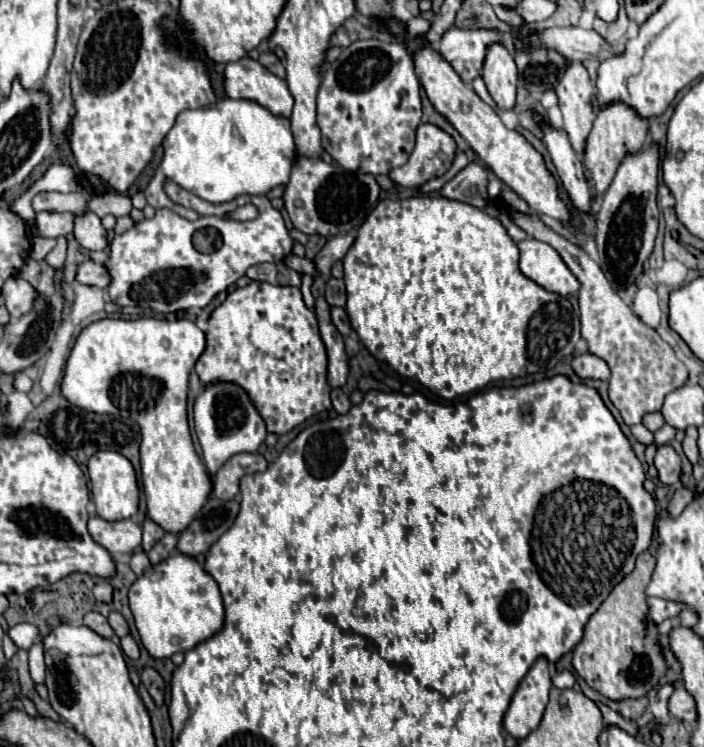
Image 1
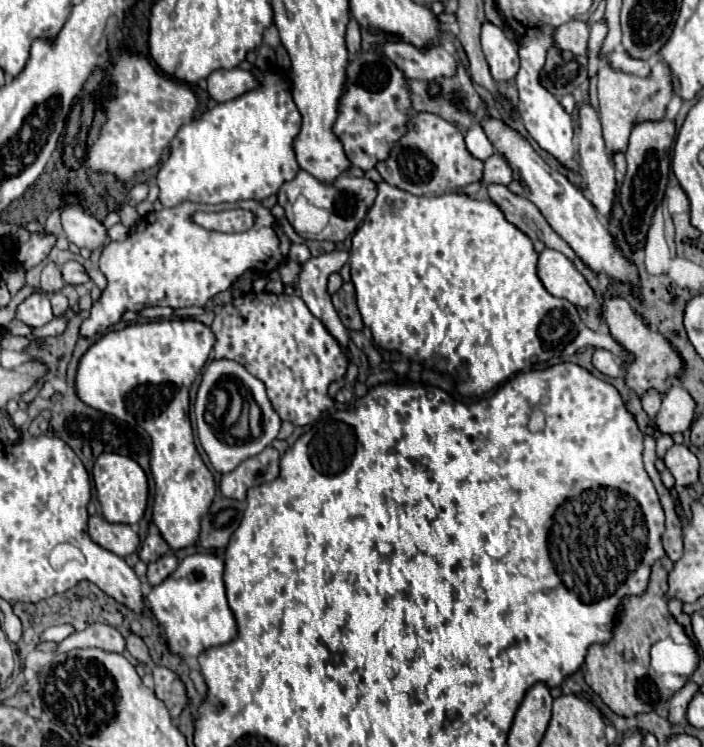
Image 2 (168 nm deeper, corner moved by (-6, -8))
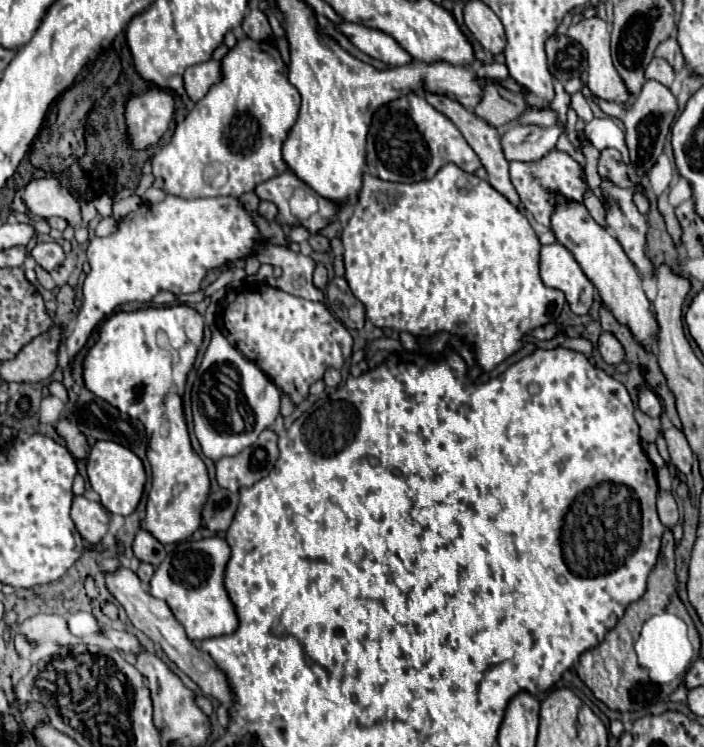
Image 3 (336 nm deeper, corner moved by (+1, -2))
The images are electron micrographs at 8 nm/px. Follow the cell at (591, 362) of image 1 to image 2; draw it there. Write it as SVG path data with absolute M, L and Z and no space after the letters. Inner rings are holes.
M597 349L597 351L595 351L595 355L593 355L593 365L595 365L603 375L607 375L607 377L621 377L621 375L623 375L617 359L615 359L609 351L605 351L605 349Z

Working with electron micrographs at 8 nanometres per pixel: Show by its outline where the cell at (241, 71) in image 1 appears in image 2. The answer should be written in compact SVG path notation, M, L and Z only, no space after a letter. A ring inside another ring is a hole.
M239 67L235 69L217 69L217 73L211 73L207 77L207 93L217 101L231 101L239 95L243 95L249 89L257 87L257 79L253 73L243 71Z

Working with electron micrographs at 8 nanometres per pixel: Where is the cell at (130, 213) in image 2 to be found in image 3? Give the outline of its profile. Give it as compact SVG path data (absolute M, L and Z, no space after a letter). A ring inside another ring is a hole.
M128 197L128 199L120 199L120 201L114 201L114 219L120 221L122 217L126 217L128 213L136 211L140 205L140 197Z

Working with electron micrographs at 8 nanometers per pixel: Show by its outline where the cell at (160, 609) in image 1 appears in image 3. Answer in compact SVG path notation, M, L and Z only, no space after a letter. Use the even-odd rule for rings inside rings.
M206 537L200 541L184 541L174 547L156 569L150 581L150 595L164 599L176 621L184 627L190 641L228 635L238 627L234 605L224 589L224 567L230 557L230 547L220 537Z

